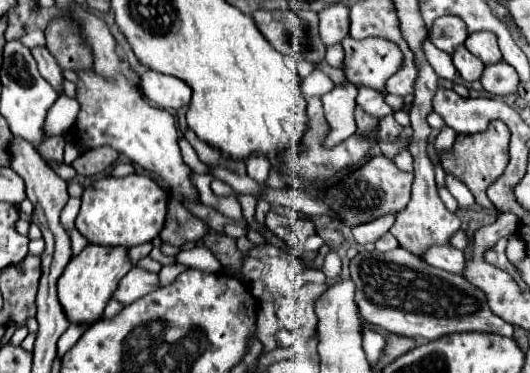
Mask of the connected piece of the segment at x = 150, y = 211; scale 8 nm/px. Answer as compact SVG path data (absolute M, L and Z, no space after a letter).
M147 175L103 177L83 191L81 211L75 225L89 243L107 247L121 245L131 249L135 245L149 243L159 235L165 221L165 197L169 197L167 191Z

